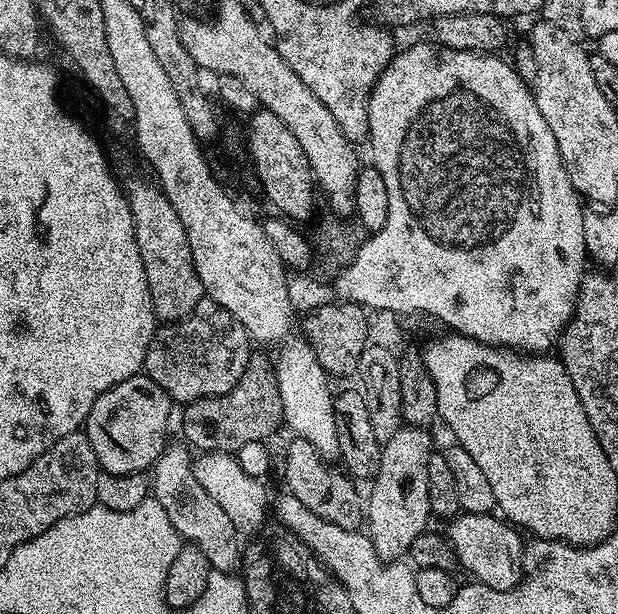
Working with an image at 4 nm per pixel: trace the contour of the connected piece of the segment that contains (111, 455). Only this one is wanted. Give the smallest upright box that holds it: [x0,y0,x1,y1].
[82,374,174,475]

